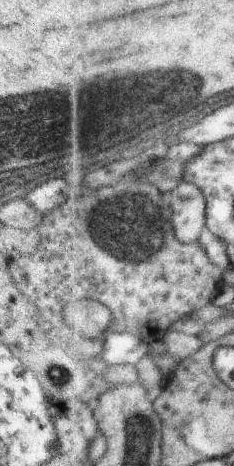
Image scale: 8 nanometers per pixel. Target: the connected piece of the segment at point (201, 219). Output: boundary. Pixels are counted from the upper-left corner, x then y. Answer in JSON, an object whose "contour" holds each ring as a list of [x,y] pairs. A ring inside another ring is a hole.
{"contour":[[[184,181],[174,191],[175,236],[183,244],[195,244],[207,225],[207,197],[194,182]]]}

